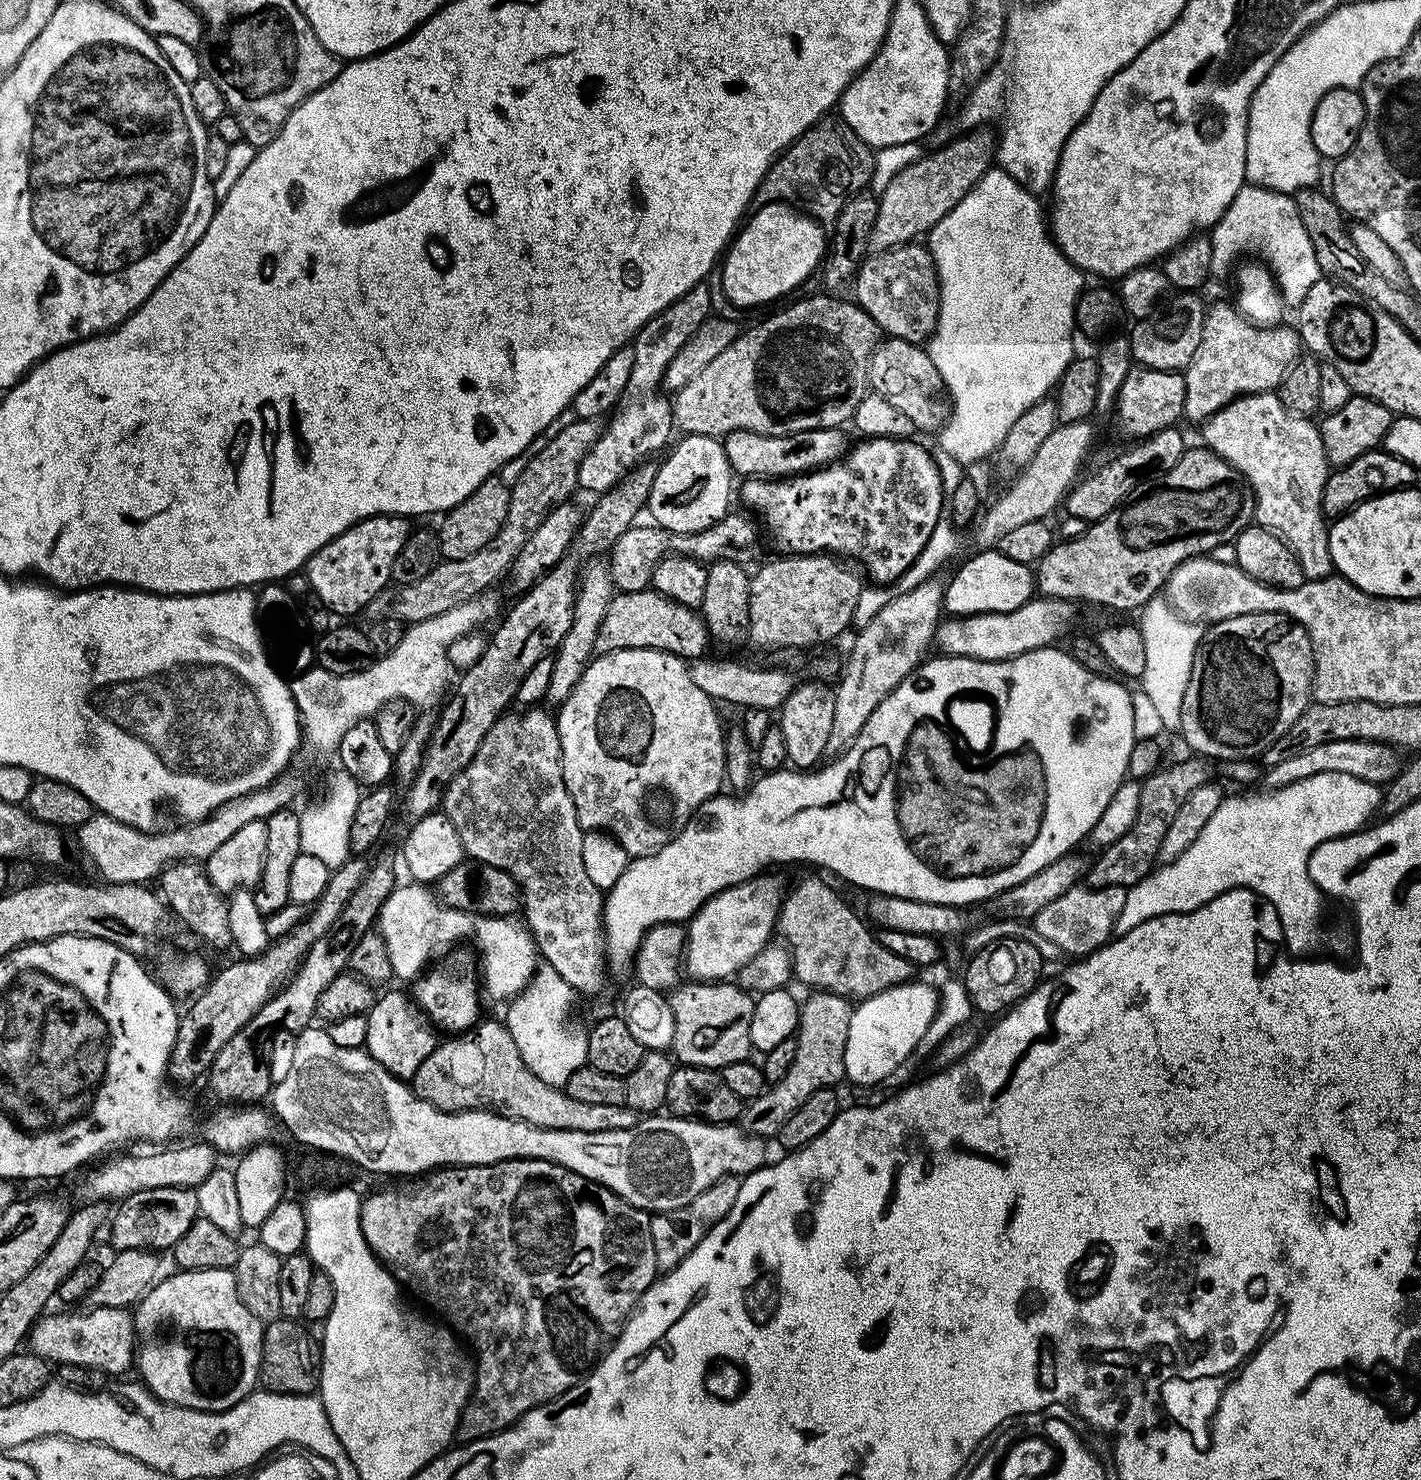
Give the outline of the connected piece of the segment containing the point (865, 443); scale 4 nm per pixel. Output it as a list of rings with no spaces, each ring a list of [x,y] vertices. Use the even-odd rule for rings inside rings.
[[[873,436],[859,442],[861,444],[853,448],[851,445],[843,458],[814,472],[783,478],[745,479],[741,488],[739,485],[738,500],[745,504],[745,509],[753,508],[748,510],[755,513],[762,524],[764,519],[767,539],[768,536],[772,539],[777,553],[835,554],[849,561],[857,560],[852,562],[859,565],[866,576],[868,571],[872,579],[869,581],[883,586],[898,579],[914,562],[914,558],[922,554],[926,542],[930,542],[930,534],[934,534],[934,526],[938,526],[945,515],[946,493],[935,455],[931,451],[928,453],[922,445],[915,444],[915,439],[895,440]]]

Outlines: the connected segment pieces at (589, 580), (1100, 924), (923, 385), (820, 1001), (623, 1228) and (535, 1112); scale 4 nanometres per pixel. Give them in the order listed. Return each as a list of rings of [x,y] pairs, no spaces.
[[[592,558],[578,576],[576,585],[576,601],[574,602],[574,618],[570,622],[570,630],[566,630],[566,638],[554,650],[552,656],[552,673],[546,689],[547,699],[553,700],[556,706],[564,703],[564,700],[574,690],[576,683],[582,678],[582,674],[588,669],[593,659],[594,638],[598,636],[598,626],[602,624],[602,618],[608,613],[608,607],[614,595],[612,583],[612,570],[603,559]]]
[[[1077,886],[1066,890],[1060,898],[1054,898],[1048,906],[1042,906],[1034,918],[1034,932],[1048,944],[1061,948],[1068,958],[1083,958],[1097,952],[1103,944],[1113,939],[1116,932],[1118,914],[1122,914],[1122,906],[1126,902],[1127,888],[1122,886],[1106,886],[1105,888],[1089,888]]]
[[[895,338],[881,339],[872,351],[868,383],[871,391],[882,394],[882,398],[887,398],[898,410],[903,410],[921,433],[939,433],[948,421],[950,397],[942,374],[938,374],[938,366],[934,366],[927,347]]]
[[[819,990],[811,993],[812,997],[806,999],[800,1006],[800,1027],[797,1028],[795,1034],[796,1053],[794,1054],[794,1062],[790,1066],[790,1070],[786,1070],[786,1074],[782,1074],[782,1078],[774,1085],[765,1087],[762,1095],[757,1100],[751,1101],[747,1105],[748,1108],[739,1113],[738,1124],[743,1128],[749,1136],[758,1136],[761,1138],[779,1137],[782,1126],[786,1126],[786,1118],[790,1118],[790,1114],[794,1114],[794,1110],[798,1110],[798,1106],[802,1106],[802,1102],[806,1102],[806,1098],[810,1098],[810,1094],[814,1094],[814,1090],[822,1090],[839,1085],[839,1080],[846,1076],[846,1040],[850,1029],[850,1020],[853,1014],[853,1001],[846,999],[845,996],[839,996],[833,992],[821,992]]]
[[[503,1160],[497,1164],[445,1166],[429,1171],[427,1175],[415,1182],[401,1184],[404,1184],[401,1188],[384,1188],[381,1192],[372,1192],[361,1199],[362,1234],[374,1255],[391,1269],[397,1281],[405,1285],[408,1283],[414,1291],[429,1296],[433,1306],[449,1320],[445,1321],[465,1341],[468,1339],[472,1343],[473,1350],[476,1351],[474,1391],[468,1397],[468,1404],[460,1415],[458,1436],[461,1441],[481,1440],[496,1432],[503,1432],[504,1429],[511,1428],[530,1410],[548,1404],[576,1387],[616,1345],[616,1339],[619,1338],[620,1331],[624,1329],[624,1323],[631,1316],[632,1309],[640,1303],[641,1294],[658,1279],[654,1242],[650,1238],[652,1216],[643,1208],[636,1208],[626,1203],[609,1188],[603,1188],[601,1184],[595,1184],[593,1180],[587,1180],[585,1176],[579,1176],[578,1173],[566,1170],[554,1162]]]
[[[481,1019],[475,1027],[448,1039],[445,1044],[437,1043],[434,1054],[426,1058],[418,1073],[419,1095],[444,1112],[487,1110],[539,1128],[579,1132],[630,1130],[638,1123],[638,1113],[624,1103],[605,1106],[603,1102],[574,1102],[563,1087],[542,1082],[527,1068],[510,1030],[499,1019]]]

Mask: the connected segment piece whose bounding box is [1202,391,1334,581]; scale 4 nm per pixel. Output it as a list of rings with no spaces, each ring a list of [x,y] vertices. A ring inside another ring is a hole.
[[[1275,391],[1242,395],[1203,421],[1208,451],[1215,452],[1248,482],[1256,497],[1255,523],[1284,540],[1298,558],[1305,581],[1325,580],[1334,569],[1328,545],[1322,490],[1330,465],[1319,427],[1311,419],[1290,414]]]

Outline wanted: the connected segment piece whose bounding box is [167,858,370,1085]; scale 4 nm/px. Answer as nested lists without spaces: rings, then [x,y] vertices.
[[[350,858],[341,868],[331,873],[328,885],[316,902],[307,909],[307,916],[289,933],[269,943],[267,950],[257,956],[236,958],[220,973],[213,975],[203,990],[192,1000],[188,1012],[180,1016],[178,1034],[168,1059],[167,1077],[177,1085],[188,1084],[200,1079],[212,1067],[218,1051],[271,999],[275,988],[283,985],[299,967],[304,956],[338,922],[338,914],[346,910],[346,902],[358,890],[362,878],[368,872],[369,861],[364,858]]]

